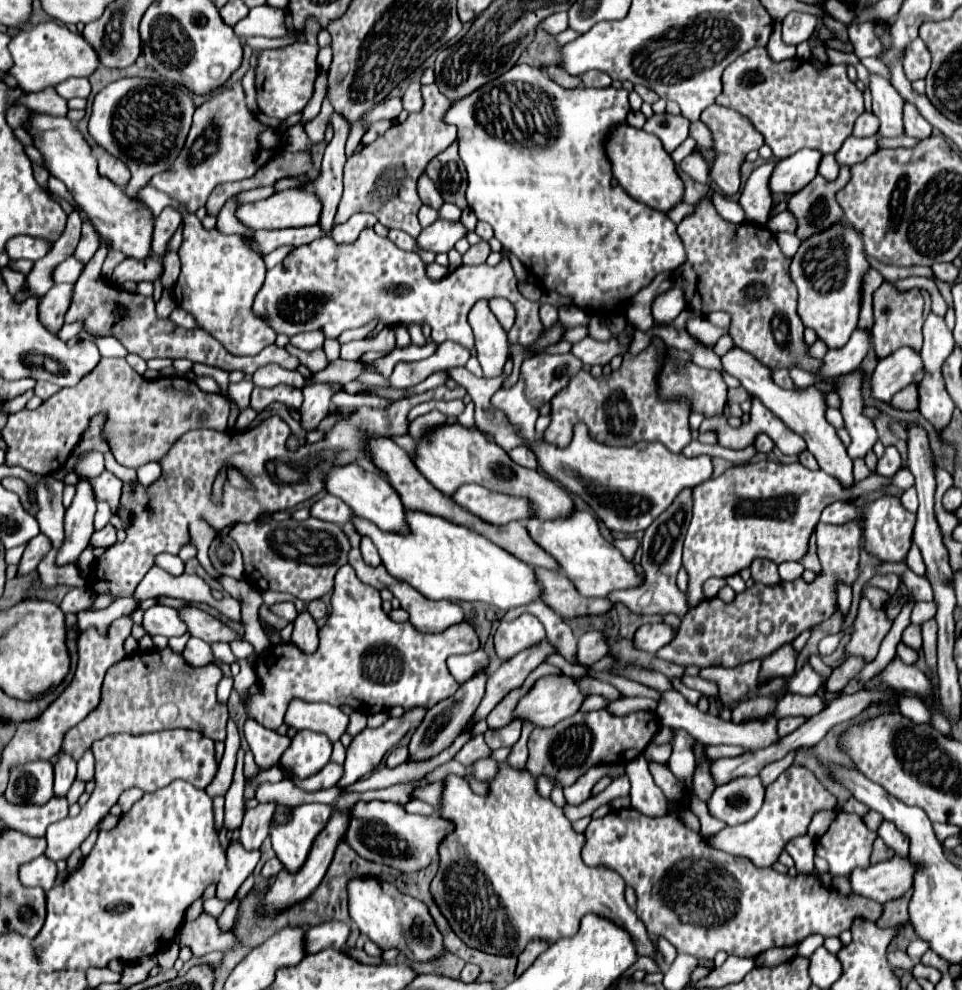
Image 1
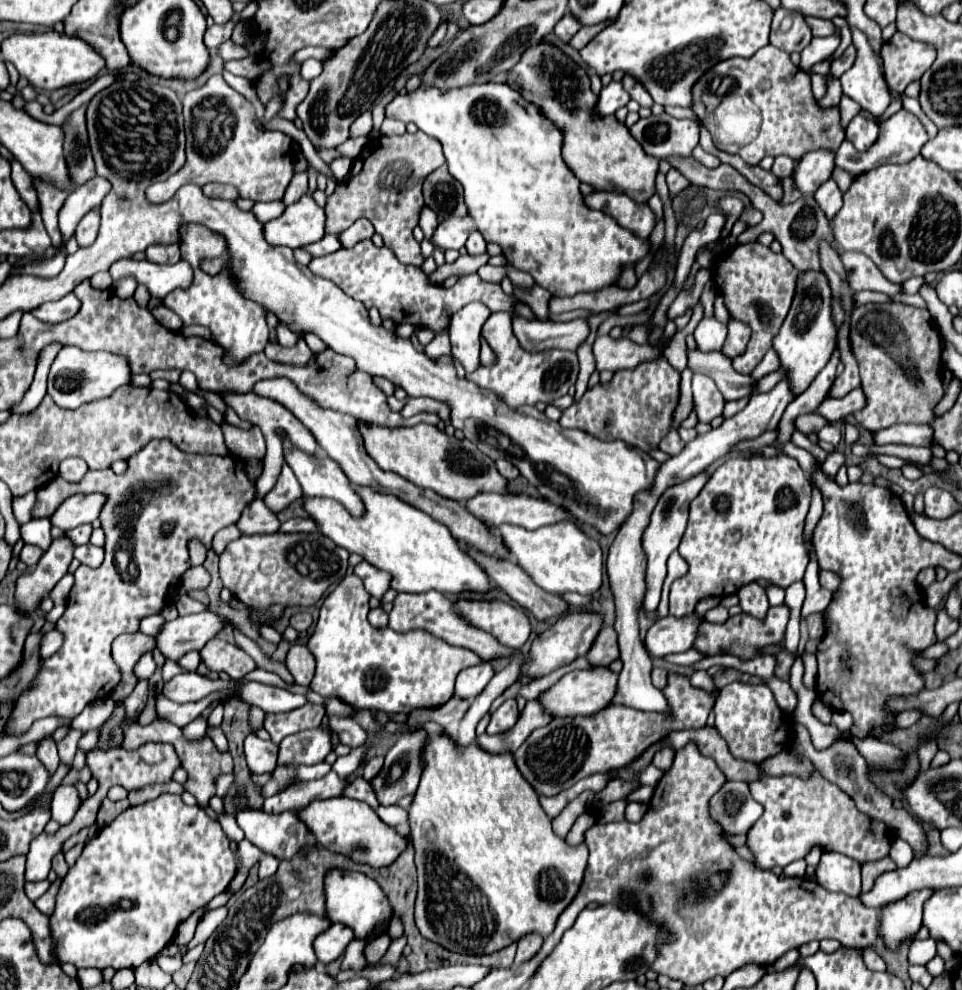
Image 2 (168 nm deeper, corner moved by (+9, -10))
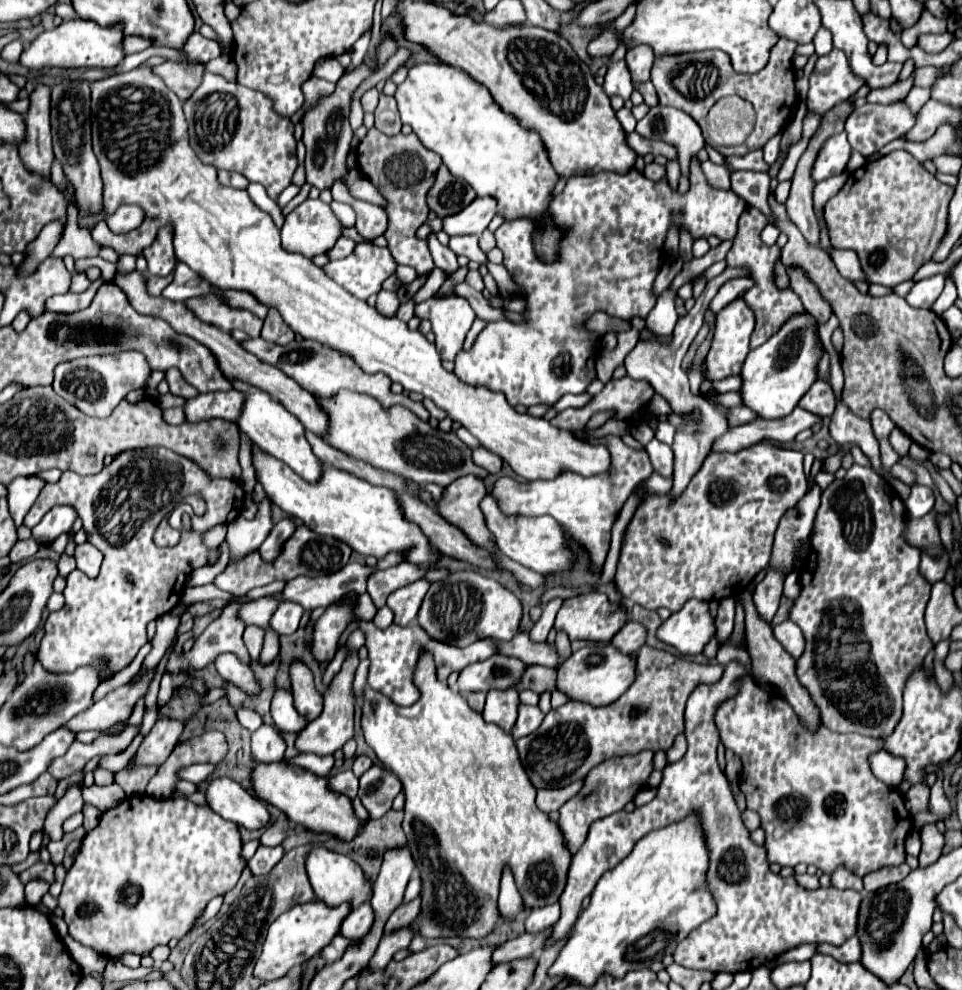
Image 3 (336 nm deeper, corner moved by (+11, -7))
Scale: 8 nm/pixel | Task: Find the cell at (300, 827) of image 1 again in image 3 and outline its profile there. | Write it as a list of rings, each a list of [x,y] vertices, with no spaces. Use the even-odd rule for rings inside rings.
[[[230,778],[210,780],[206,786],[206,802],[224,820],[248,830],[258,830],[270,822],[270,814],[264,804]]]

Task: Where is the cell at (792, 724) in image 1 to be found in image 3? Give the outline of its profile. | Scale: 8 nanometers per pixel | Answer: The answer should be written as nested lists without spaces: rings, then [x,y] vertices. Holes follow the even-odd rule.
[[[750,676],[740,682],[738,696],[726,700],[718,708],[716,724],[722,744],[734,750],[742,760],[738,784],[746,794],[748,808],[762,816],[768,860],[782,866],[796,866],[800,862],[808,866],[814,864],[824,874],[832,874],[834,868],[844,866],[860,878],[884,866],[900,866],[906,860],[904,840],[912,828],[912,814],[900,790],[878,780],[868,762],[872,752],[882,750],[884,740],[858,734],[836,734],[826,726],[818,726],[814,732],[800,724],[796,712],[782,696],[760,690]]]

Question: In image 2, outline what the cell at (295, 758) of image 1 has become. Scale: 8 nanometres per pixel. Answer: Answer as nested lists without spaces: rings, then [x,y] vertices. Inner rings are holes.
[[[322,725],[318,729],[300,731],[296,735],[288,735],[280,743],[278,765],[316,765],[322,763],[324,757],[332,751],[328,727]]]

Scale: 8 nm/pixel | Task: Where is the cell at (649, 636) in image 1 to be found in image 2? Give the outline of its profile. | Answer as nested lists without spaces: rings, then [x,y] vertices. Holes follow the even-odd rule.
[[[696,613],[684,619],[676,619],[676,617],[658,619],[646,633],[646,639],[644,639],[646,651],[654,657],[688,651],[694,643],[700,621],[702,619]]]

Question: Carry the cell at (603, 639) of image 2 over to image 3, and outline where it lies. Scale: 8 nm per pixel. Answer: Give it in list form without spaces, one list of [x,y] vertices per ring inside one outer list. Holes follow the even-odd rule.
[[[628,620],[626,626],[612,638],[612,644],[624,654],[632,654],[632,652],[638,652],[646,644],[646,634],[648,630],[644,624]]]

